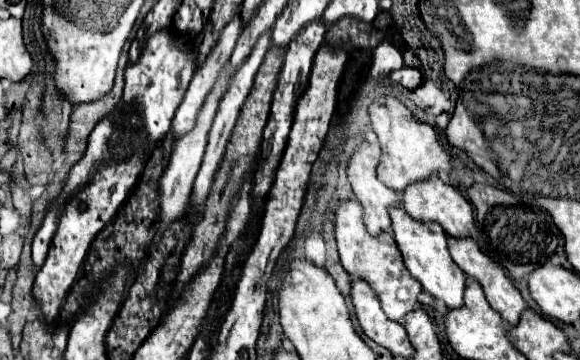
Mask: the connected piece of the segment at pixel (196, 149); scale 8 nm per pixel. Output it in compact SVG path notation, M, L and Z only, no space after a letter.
M230 61L222 67L212 91L208 93L198 117L196 117L196 125L190 133L186 133L184 137L178 139L178 143L174 145L174 151L172 151L172 157L170 157L170 163L160 179L160 209L162 209L162 225L170 225L172 221L176 221L178 217L182 217L186 213L186 207L188 207L188 201L190 201L190 193L192 193L192 185L194 185L194 177L200 169L200 163L202 163L202 157L204 157L204 149L208 145L208 131L210 131L210 125L214 121L214 115L216 115L216 109L218 109L218 103L222 99L222 93L226 91L226 85L228 85L228 79L230 79Z

